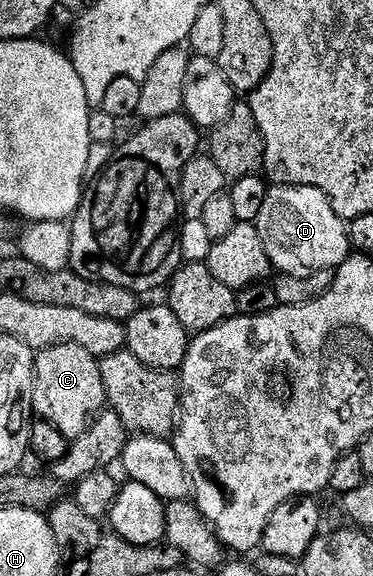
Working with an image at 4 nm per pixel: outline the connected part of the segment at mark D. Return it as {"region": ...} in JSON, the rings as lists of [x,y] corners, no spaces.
{"region":[[[269,186],[258,216],[258,226],[268,244],[268,255],[277,272],[284,273],[292,268],[308,273],[336,269],[349,257],[350,244],[345,220],[333,209],[327,194],[319,186],[316,187]]]}

